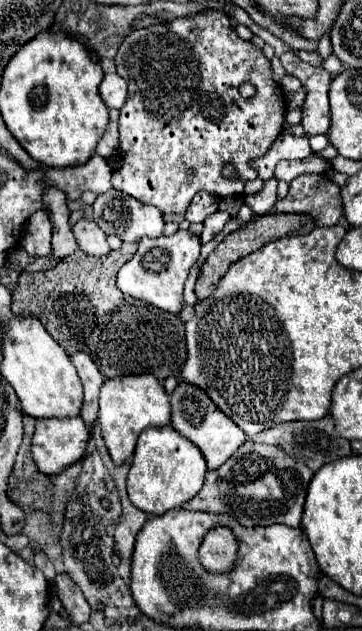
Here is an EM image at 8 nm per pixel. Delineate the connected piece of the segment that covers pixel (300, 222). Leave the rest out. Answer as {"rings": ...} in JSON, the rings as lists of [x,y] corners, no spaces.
{"rings":[[[268,214],[268,216],[254,218],[254,220],[252,220],[250,224],[246,224],[244,228],[240,228],[240,230],[228,234],[228,236],[216,246],[216,250],[214,250],[212,254],[208,254],[206,262],[202,264],[202,272],[204,272],[204,274],[198,278],[196,288],[194,288],[196,296],[198,296],[200,300],[212,296],[212,292],[216,290],[216,284],[220,282],[220,276],[222,276],[224,272],[228,272],[228,268],[230,268],[232,262],[236,262],[236,260],[240,260],[240,258],[252,254],[254,250],[262,248],[264,244],[268,244],[268,242],[272,242],[272,240],[280,240],[280,238],[290,236],[290,234],[300,234],[300,230],[302,230],[302,234],[308,234],[308,232],[314,230],[314,228],[316,228],[316,222],[314,222],[312,218],[308,218],[308,214]]]}

